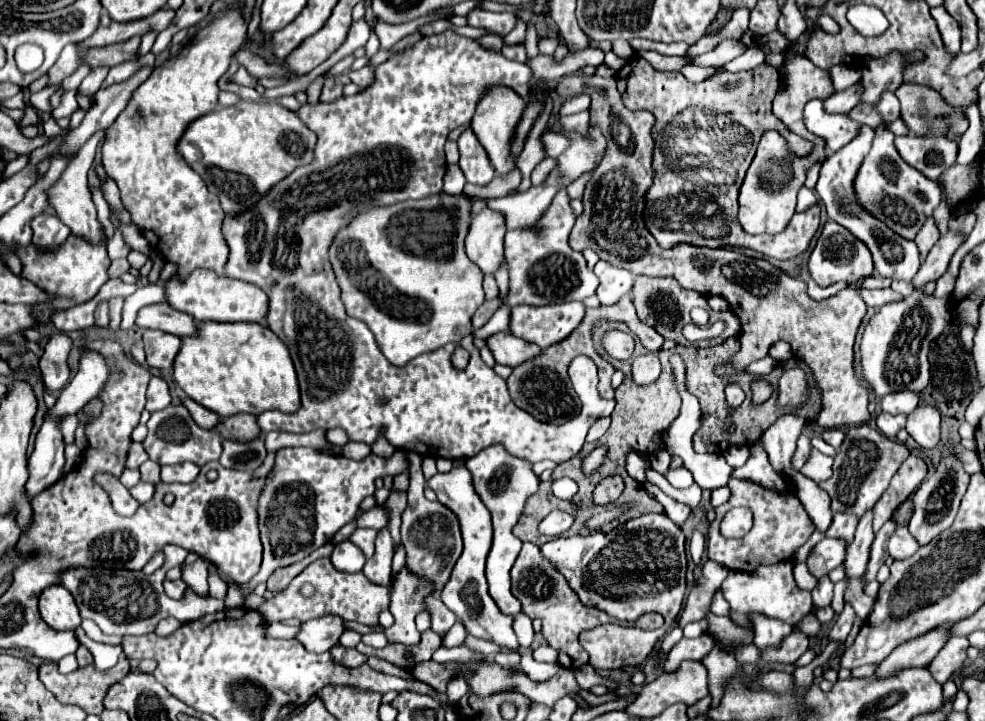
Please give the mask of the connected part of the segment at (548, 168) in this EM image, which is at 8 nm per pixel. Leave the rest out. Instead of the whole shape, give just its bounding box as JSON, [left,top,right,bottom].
[531,157,557,183]

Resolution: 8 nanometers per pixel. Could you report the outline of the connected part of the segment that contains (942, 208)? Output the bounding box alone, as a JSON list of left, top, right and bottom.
[935,176,951,235]

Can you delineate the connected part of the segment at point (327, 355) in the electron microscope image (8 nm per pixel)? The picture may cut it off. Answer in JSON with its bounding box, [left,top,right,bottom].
[223,31,615,463]

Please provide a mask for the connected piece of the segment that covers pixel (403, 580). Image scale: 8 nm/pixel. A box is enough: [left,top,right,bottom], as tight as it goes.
[385,567,435,645]

